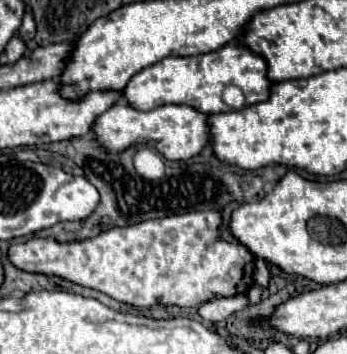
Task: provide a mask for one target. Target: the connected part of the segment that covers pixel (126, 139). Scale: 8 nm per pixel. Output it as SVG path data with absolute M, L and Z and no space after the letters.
M122 98L108 112L98 116L94 130L98 134L100 144L110 152L122 152L132 144L146 144L156 148L168 160L188 160L198 156L206 146L210 146L208 114L184 104L168 104L154 110L138 110Z

